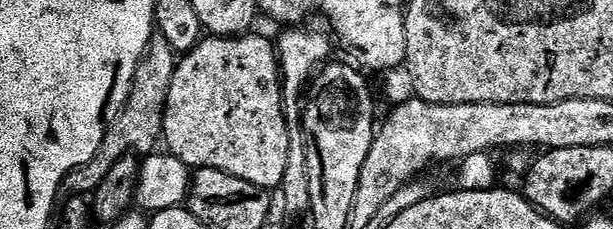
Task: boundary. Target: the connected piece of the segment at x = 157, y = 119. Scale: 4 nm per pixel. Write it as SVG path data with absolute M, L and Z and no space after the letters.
M159 36L153 37L148 44L144 59L136 69L130 96L120 115L105 129L98 152L85 166L79 166L64 177L64 182L60 185L60 194L65 199L95 195L98 184L106 180L106 172L110 172L110 168L114 168L118 160L122 160L127 154L147 156L161 145L164 133L164 109L170 84L174 80L177 61L178 55L170 48L168 41Z

